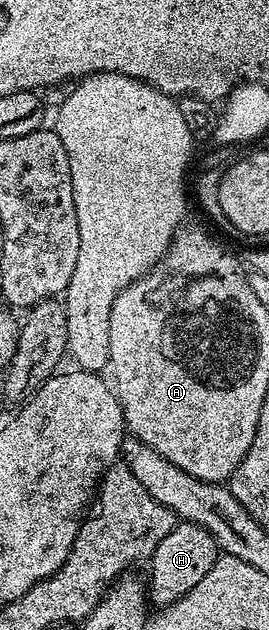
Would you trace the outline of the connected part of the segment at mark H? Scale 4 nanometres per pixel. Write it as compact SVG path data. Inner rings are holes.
M177 522L176 527L170 529L170 533L166 533L166 537L162 537L162 541L158 541L152 554L150 560L152 568L149 569L148 575L146 574L146 590L149 600L157 608L169 607L190 589L194 589L194 585L198 585L198 581L202 581L202 577L206 577L206 573L210 573L217 558L216 542L214 537L210 537L210 533L206 533L206 529L193 523Z

